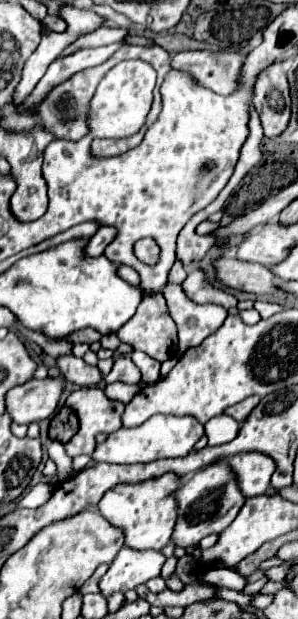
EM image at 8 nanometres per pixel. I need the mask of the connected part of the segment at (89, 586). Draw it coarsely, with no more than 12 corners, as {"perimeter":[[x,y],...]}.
{"perimeter":[[101,564],[94,574],[82,585],[83,595],[100,593],[98,585],[109,565]]}

